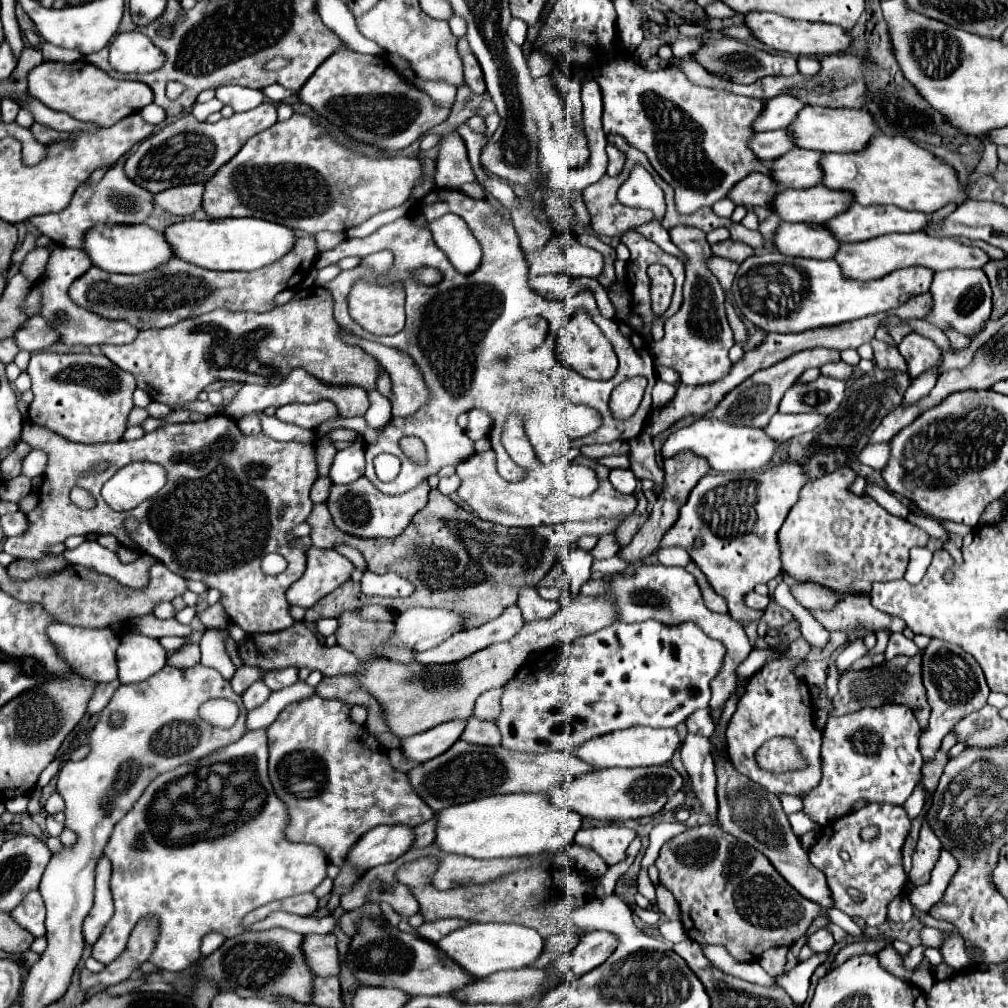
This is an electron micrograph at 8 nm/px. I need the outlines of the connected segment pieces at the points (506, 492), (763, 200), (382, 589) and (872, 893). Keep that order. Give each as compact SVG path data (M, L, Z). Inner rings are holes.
M493 450L483 454L473 454L469 460L461 462L457 466L457 476L461 478L461 486L457 494L477 512L479 518L501 524L501 526L551 526L559 522L569 520L595 520L595 518L615 518L617 522L623 522L635 512L637 498L631 494L617 492L609 482L609 468L595 462L595 472L599 476L599 488L586 498L567 498L566 483L560 482L561 458L553 460L549 464L531 462L527 464L525 478L519 482L507 482L503 480L495 470L495 454Z
M751 172L743 180L739 180L727 194L733 204L744 206L766 206L777 194L775 182L761 172Z
M367 570L361 578L361 590L367 596L409 596L415 586L399 574L373 574Z
M869 804L863 812L853 812L843 818L837 818L821 828L817 844L809 850L809 860L815 868L819 868L827 876L827 886L831 890L833 906L845 912L847 916L857 916L865 922L865 926L881 926L887 918L887 904L903 894L905 872L901 864L901 846L909 832L911 824L907 812L901 806L893 804ZM867 826L875 826L879 834L871 840L861 838L861 830ZM841 852L849 852L849 862L841 860ZM847 888L857 888L861 892L861 902L855 902Z

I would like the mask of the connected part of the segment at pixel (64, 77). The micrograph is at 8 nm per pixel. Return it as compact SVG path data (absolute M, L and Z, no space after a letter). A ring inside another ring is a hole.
M85 60L77 62L43 62L29 72L29 94L35 96L51 110L77 114L75 120L81 122L95 122L97 126L111 126L121 118L139 112L147 104L153 102L153 94L149 86L135 80L117 80L111 78L107 72L89 64Z

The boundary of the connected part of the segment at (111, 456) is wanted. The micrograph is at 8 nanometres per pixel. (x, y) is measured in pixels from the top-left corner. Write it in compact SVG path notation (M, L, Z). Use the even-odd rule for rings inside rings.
M219 414L219 416L211 416L211 418L203 420L203 422L163 424L163 426L159 426L155 432L149 432L149 434L145 434L143 438L133 440L133 442L119 440L119 442L113 442L113 444L107 442L107 444L97 444L97 446L69 442L69 440L61 438L59 434L55 434L55 432L49 430L49 428L37 426L37 424L33 424L33 422L25 422L25 424L23 424L23 432L21 432L21 440L27 442L31 450L43 450L43 452L47 454L49 460L47 460L45 474L43 474L45 480L43 480L43 484L41 484L41 488L39 488L39 506L37 506L31 514L27 514L27 518L29 518L29 530L27 530L23 536L5 538L3 550L5 550L7 554L11 554L13 558L27 558L27 560L31 560L31 562L39 562L41 558L47 556L47 552L49 552L51 546L65 542L69 536L75 536L75 534L85 536L85 534L89 534L89 532L95 532L95 534L113 534L113 536L119 540L121 546L133 548L133 542L135 542L135 546L137 546L139 550L143 550L143 552L151 554L153 558L157 558L159 562L163 562L171 572L175 572L175 574L179 574L179 576L183 576L183 578L187 578L187 580L201 580L201 582L205 582L209 588L217 588L217 590L221 592L221 604L223 604L225 612L229 614L231 622L237 624L237 626L241 626L247 634L281 632L281 630L287 630L289 626L295 624L295 620L293 620L291 614L289 614L289 602L285 600L285 590L287 590L295 580L299 580L301 574L305 572L305 550L303 550L301 546L293 546L293 540L297 540L297 536L293 536L291 530L293 530L297 524L305 522L305 520L309 518L309 514L311 514L311 508L313 508L313 504L311 504L311 500L309 500L309 490L311 490L313 482L317 480L317 464L315 464L315 448L313 448L313 446L305 446L305 444L297 444L297 442L277 442L277 440L271 440L269 436L257 436L257 438L255 438L255 436L245 436L245 434L237 428L237 422L235 422L233 418L221 416L221 414ZM175 436L183 436L183 440L181 440L181 442L175 442ZM133 460L145 460L145 462L157 462L157 464L161 464L161 466L165 468L165 472L167 472L167 484L161 488L159 494L155 494L153 498L145 500L145 502L139 504L137 508L133 508L133 510L129 510L129 512L115 512L115 510L111 510L111 508L105 504L105 500L101 498L101 494L99 494L99 492L101 492L101 486L103 486L119 468L131 464ZM101 462L107 462L109 466L107 466L105 470L95 470L95 466L99 466ZM73 486L91 490L91 496L95 498L95 506L89 508L89 510L83 510L83 508L75 506L75 504L69 500L69 492L71 492ZM131 516L137 518L137 522L139 522L137 530L125 530L125 526L123 526L125 520L131 518ZM269 552L281 554L281 556L287 560L287 570L283 570L283 572L277 574L277 576L267 576L267 574L263 574L263 570L261 570L261 560L263 560L263 556L269 554Z

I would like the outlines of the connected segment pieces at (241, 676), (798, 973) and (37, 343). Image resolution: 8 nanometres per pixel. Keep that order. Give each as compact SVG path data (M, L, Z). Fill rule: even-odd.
M241 666L235 676L231 678L231 686L237 694L243 694L253 682L261 680L263 674L261 674L261 668L255 668L255 666Z
M813 954L809 960L799 962L795 968L791 968L789 972L783 972L783 974L775 976L773 980L775 980L777 986L781 986L795 1000L796 1006L801 1006L805 1002L805 998L807 998L811 974L825 960L827 960L827 954Z
M31 316L27 322L15 332L13 336L15 344L21 350L27 352L39 352L49 348L53 342L57 342L57 336L53 334L53 328L41 318L41 316Z

